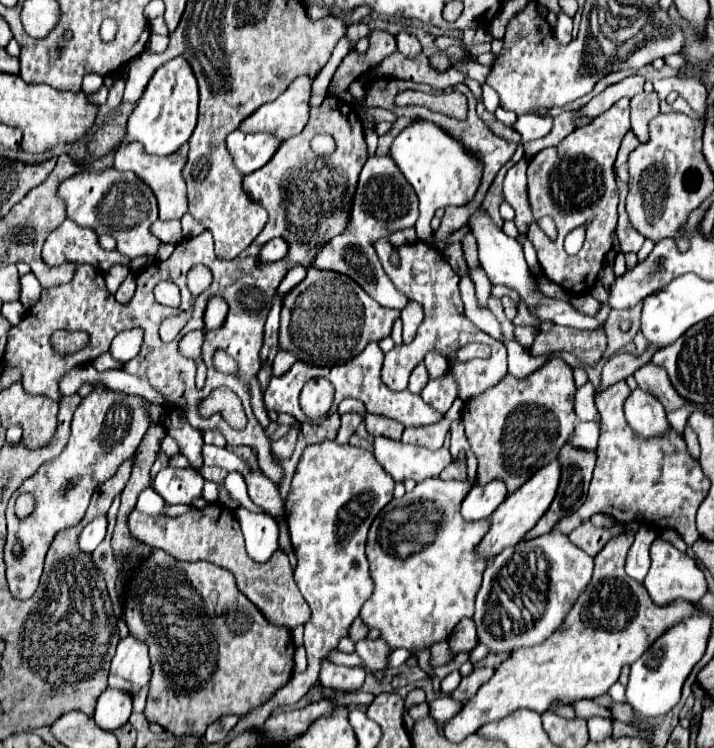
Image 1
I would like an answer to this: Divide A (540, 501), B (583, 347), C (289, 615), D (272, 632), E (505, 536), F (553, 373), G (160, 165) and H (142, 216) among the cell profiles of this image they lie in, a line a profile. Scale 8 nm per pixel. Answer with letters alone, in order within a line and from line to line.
A E
B
C
D
F
G
H

